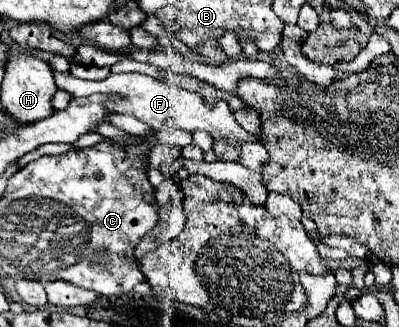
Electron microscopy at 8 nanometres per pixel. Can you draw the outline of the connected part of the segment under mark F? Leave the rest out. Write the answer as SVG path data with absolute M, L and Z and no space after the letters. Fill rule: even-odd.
M54 71L54 79L56 79L56 87L62 89L62 91L68 91L72 97L88 97L92 93L118 95L120 97L118 103L116 101L106 103L106 107L110 111L132 115L132 117L136 117L138 121L150 125L156 131L170 125L170 127L176 127L176 129L184 129L188 133L196 131L196 129L204 129L214 139L228 139L230 145L262 141L258 135L250 135L250 133L242 131L242 127L234 121L232 111L230 111L226 101L220 101L214 107L210 107L210 105L204 103L204 99L198 93L184 91L184 89L180 89L180 87L176 87L172 83L160 83L160 81L156 81L156 79L148 77L148 75L140 75L140 73L114 75L114 73L110 73L104 81L84 81L84 79L76 79L70 73L56 73Z

